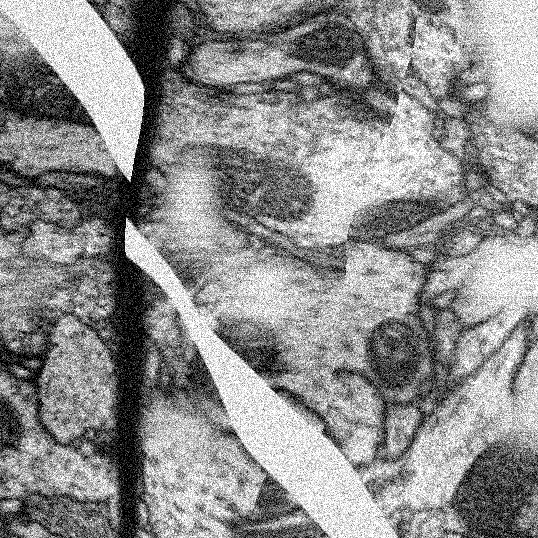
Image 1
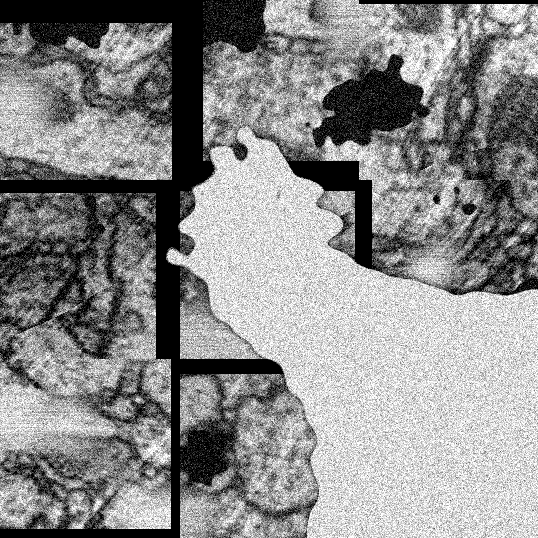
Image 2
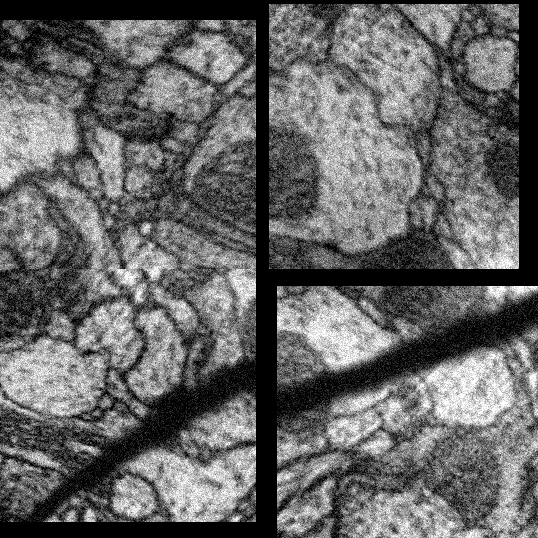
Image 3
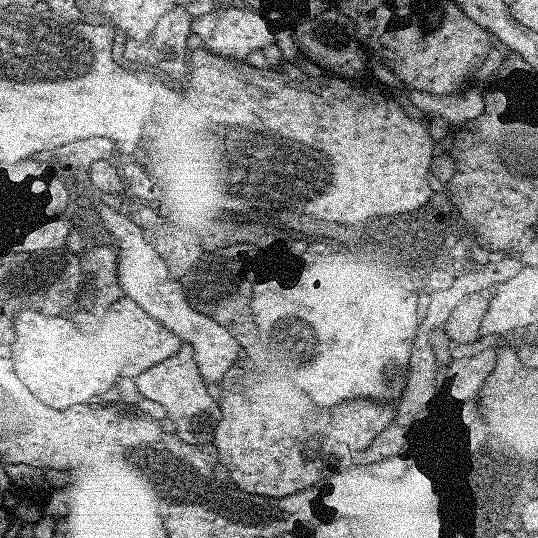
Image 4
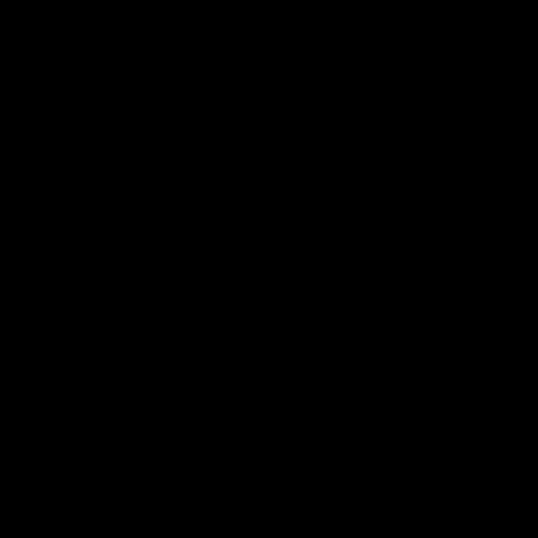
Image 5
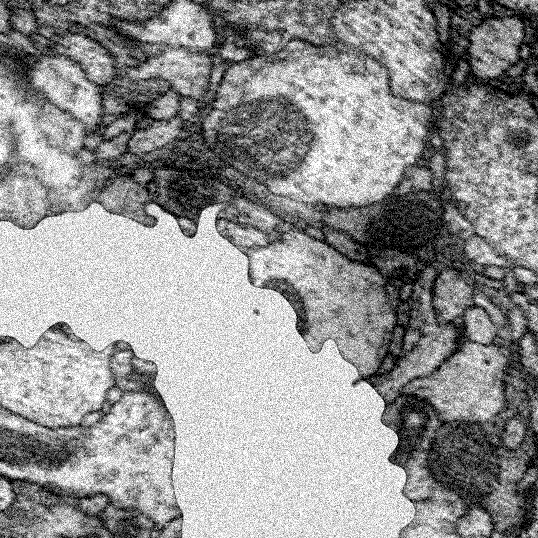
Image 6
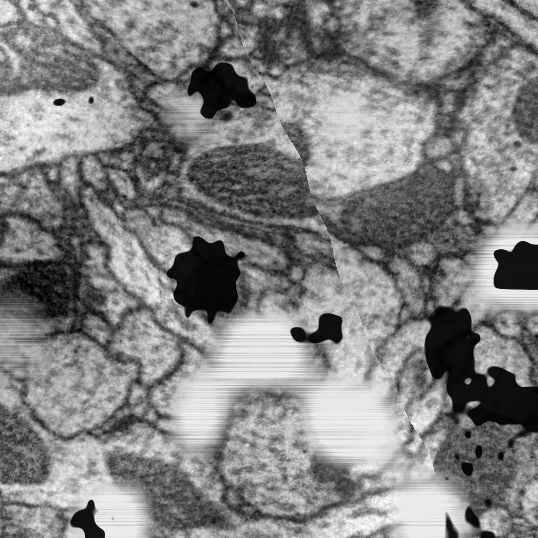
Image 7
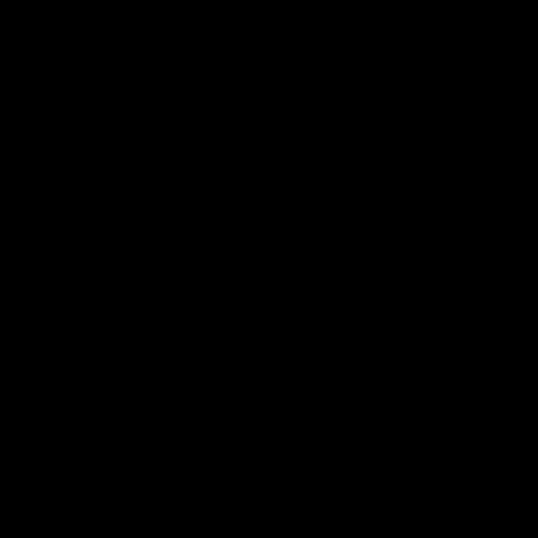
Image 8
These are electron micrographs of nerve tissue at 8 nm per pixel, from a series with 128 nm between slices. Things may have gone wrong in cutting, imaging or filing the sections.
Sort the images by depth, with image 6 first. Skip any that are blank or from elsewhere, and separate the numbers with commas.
6, 3, 7, 4, 1, 2

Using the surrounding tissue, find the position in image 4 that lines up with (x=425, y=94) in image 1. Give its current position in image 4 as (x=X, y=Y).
(x=425, y=117)

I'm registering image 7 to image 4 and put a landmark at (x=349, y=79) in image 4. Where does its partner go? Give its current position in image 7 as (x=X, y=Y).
(x=331, y=64)

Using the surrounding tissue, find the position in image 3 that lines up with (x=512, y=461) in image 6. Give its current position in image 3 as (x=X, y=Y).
(x=503, y=471)

